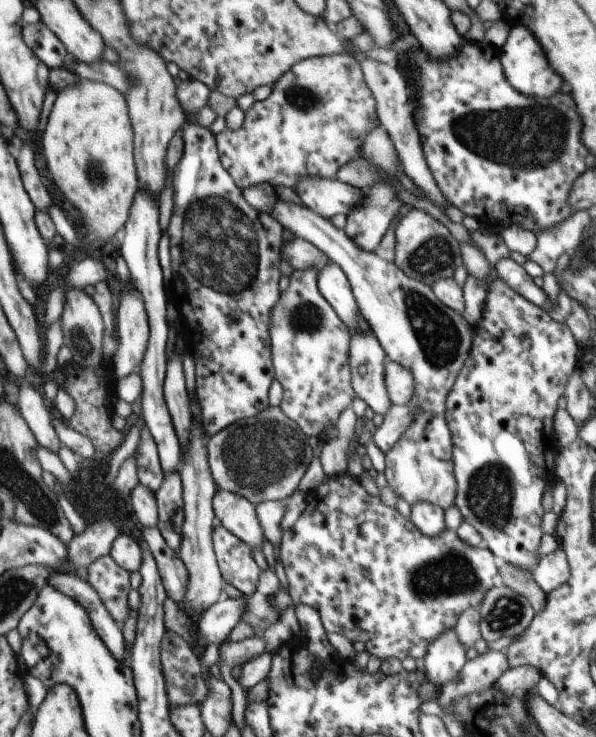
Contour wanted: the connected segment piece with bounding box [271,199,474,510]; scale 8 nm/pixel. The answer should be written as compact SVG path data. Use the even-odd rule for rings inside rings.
M276 199L271 218L294 238L313 244L329 261L337 264L349 278L359 313L383 349L385 359L409 370L413 378L413 396L408 404L419 412L409 428L398 435L397 442L384 453L384 477L397 496L407 504L429 502L446 510L453 506L455 479L451 435L446 423L446 398L455 382L469 346L473 327L461 314L443 305L433 290L412 280L393 262L387 262L359 248L344 230L338 230L326 217L295 203Z

